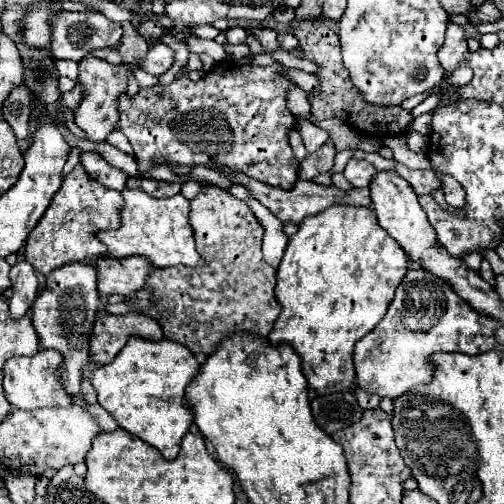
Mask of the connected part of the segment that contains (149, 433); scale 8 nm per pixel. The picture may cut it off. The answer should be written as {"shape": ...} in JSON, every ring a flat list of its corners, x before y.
{"shape":[[131,338,111,364,93,372,91,384,99,404,121,428,155,446,163,458,171,460,179,454,181,438,193,424,191,406,185,402,185,388,195,380,199,368,201,364,189,348,167,338,159,342]]}

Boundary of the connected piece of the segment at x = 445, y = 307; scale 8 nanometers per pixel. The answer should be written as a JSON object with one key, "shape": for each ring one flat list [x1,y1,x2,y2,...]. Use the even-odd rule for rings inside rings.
{"shape":[[409,270,383,320,355,344,353,360,357,384,369,394,395,400,411,388,433,380,433,364,429,362,431,354,483,354,495,350,495,330,501,326,503,324,499,324,499,320,471,308,443,278,437,278,427,270]]}

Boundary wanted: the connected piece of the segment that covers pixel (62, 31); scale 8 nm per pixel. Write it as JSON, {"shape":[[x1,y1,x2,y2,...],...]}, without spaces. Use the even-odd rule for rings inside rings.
{"shape":[[87,10,87,12,61,12,53,22,51,34,51,52,57,60,73,60,81,62,89,52,105,46,115,46,121,38,121,24,111,22,101,12]]}

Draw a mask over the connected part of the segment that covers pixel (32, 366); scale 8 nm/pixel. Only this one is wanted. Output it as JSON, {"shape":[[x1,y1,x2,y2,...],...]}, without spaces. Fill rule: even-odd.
{"shape":[[39,350,35,356,13,356,3,366,3,388,7,400,15,408,39,410,39,408,67,408,71,406,71,396,59,386,59,366,63,356,57,350]]}

